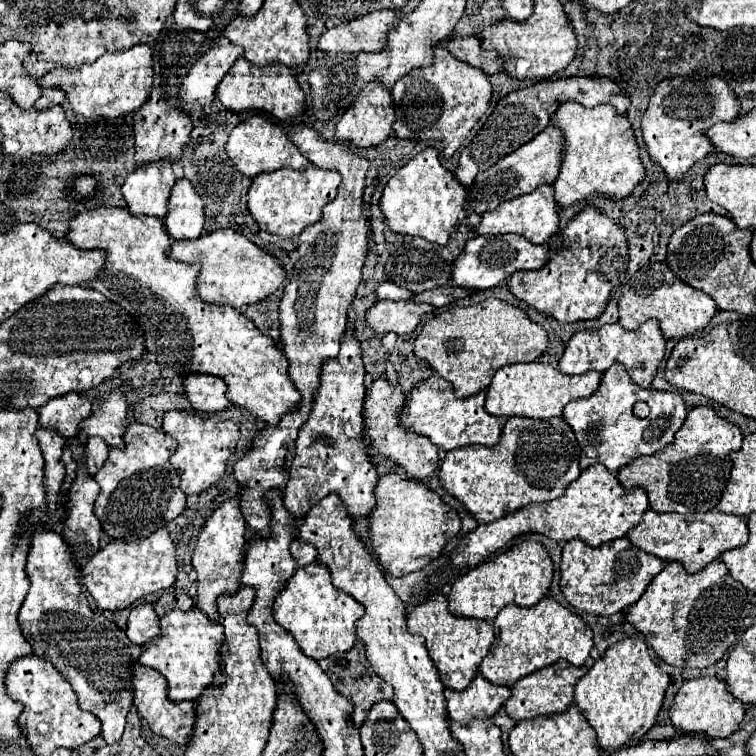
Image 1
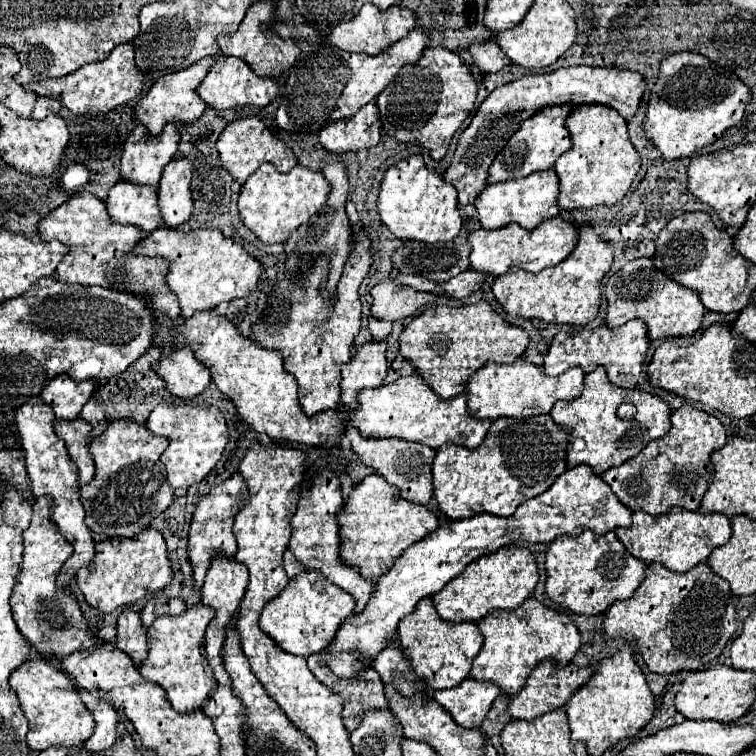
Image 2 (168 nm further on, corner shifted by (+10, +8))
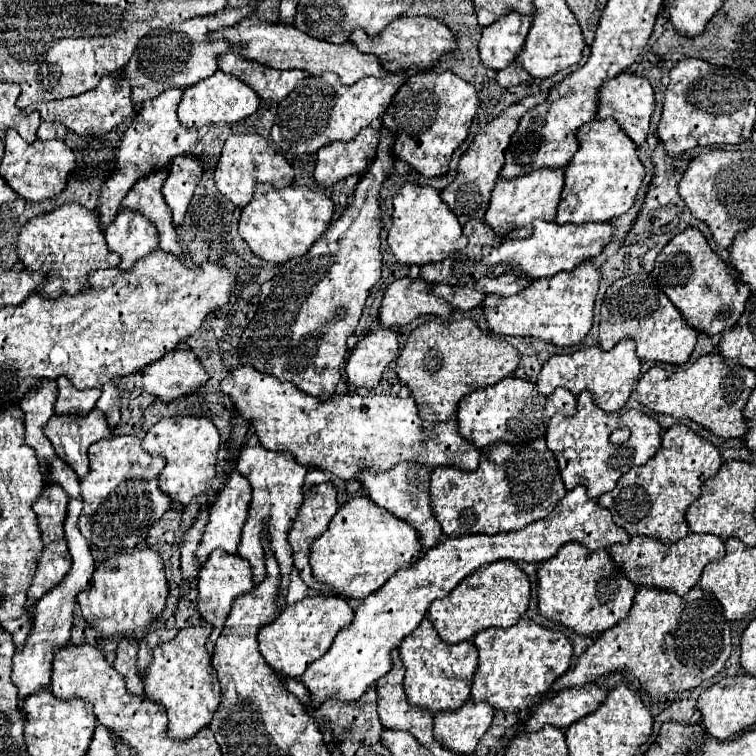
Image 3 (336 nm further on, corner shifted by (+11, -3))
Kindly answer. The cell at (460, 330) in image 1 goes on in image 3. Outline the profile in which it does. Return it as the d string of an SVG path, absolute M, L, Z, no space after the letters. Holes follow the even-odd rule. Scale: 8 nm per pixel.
M431 319L411 331L397 357L395 373L401 383L411 389L411 395L419 403L419 415L425 421L445 421L455 415L457 403L463 395L515 373L519 361L519 351L511 343L483 333L473 319L451 323Z

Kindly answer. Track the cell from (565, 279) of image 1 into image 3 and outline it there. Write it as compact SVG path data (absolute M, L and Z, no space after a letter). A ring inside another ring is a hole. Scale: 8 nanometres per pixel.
M589 259L579 263L573 271L557 273L547 281L533 281L523 291L513 297L485 295L483 309L487 325L499 335L521 335L539 337L555 345L577 345L589 333L593 325L593 303L597 287L601 281L601 269L597 269Z

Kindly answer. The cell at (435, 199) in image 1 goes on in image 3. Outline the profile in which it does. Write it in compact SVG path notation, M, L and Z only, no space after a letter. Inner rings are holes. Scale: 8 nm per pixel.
M403 183L403 187L393 197L393 225L387 235L387 243L395 259L403 265L425 265L445 259L449 253L463 249L465 237L461 223L453 211L439 197L439 191L429 185Z

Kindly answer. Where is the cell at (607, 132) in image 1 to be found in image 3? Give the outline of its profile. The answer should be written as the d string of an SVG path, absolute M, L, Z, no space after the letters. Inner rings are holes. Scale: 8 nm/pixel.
M593 119L577 131L579 149L565 169L565 187L557 209L557 223L589 223L589 221L611 221L635 201L637 189L645 177L645 167L637 157L637 145L621 131L615 119Z

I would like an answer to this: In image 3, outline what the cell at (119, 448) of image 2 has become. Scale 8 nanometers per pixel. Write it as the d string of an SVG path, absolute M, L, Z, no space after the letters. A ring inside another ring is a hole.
M119 435L111 439L101 439L89 447L91 471L81 479L81 495L83 495L83 511L79 517L81 535L95 547L117 547L117 549L133 549L137 543L145 541L149 529L159 523L159 519L171 509L171 499L159 489L159 471L165 465L163 457L153 457L141 447L141 439L135 435Z

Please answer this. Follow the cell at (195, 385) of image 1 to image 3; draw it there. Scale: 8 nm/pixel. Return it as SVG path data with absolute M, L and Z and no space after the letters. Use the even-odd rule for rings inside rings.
M185 347L163 355L159 361L153 361L141 373L145 391L165 403L177 401L199 391L207 381L207 373L197 361L195 353Z

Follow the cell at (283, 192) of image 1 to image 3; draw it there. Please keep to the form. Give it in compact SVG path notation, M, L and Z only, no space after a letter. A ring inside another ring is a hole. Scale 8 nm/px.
M259 183L251 203L241 213L239 235L257 257L269 263L283 263L305 255L305 251L327 231L333 209L333 201L323 191L297 185L275 189L271 183Z

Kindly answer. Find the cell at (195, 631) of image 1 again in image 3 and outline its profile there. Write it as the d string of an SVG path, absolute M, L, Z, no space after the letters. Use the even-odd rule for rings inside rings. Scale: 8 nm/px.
M195 625L181 629L173 641L159 643L153 649L153 659L143 677L145 695L159 701L169 717L169 735L173 739L193 737L201 727L211 723L219 705L219 683L211 667L211 657L205 651L205 643L211 635L211 625Z

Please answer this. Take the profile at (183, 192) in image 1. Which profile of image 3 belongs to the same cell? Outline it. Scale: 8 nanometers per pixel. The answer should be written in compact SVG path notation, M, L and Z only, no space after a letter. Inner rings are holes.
M179 155L169 165L169 177L163 183L163 197L173 211L173 225L179 227L185 219L193 191L203 175L203 165L193 155Z

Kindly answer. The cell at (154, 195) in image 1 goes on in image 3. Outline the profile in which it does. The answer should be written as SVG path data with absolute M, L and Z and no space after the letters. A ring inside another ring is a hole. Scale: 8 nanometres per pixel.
M121 209L105 229L105 239L111 251L121 255L119 267L131 267L137 259L149 255L157 243L157 229L145 215L133 209Z

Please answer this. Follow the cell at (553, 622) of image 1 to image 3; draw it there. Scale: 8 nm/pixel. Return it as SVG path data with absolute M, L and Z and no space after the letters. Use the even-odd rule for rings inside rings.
M527 615L519 619L509 629L485 629L473 637L479 651L479 667L471 683L471 699L487 701L495 709L505 713L527 711L531 705L539 703L551 685L569 669L573 645L557 629L547 629L531 621Z

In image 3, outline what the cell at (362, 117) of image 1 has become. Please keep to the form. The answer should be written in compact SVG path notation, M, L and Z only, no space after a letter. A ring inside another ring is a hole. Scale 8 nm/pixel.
M373 127L361 129L351 141L337 141L317 151L313 177L317 183L333 185L349 175L359 175L375 159L379 145L379 131Z

